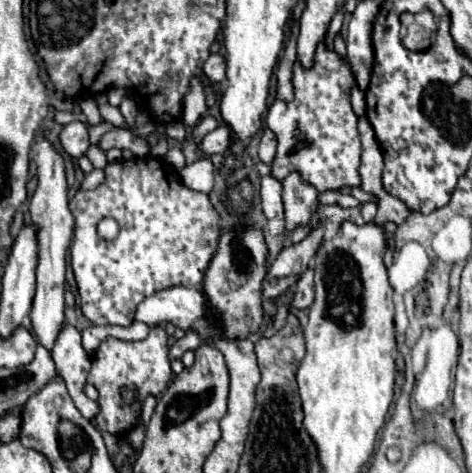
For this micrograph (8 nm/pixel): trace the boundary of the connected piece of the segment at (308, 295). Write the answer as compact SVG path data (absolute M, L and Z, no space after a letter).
M308 269L296 283L296 291L292 295L290 307L308 309L314 303L314 271Z

